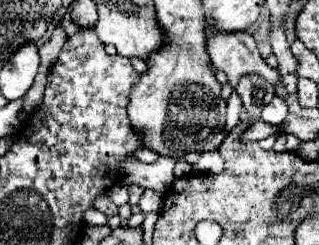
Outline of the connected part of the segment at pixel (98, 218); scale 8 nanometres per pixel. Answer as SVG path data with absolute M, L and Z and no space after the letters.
M87 209L83 219L87 225L107 225L107 215L97 211L97 209Z

